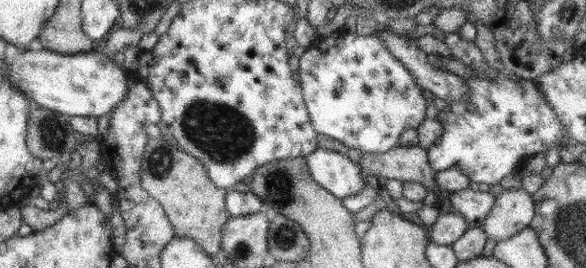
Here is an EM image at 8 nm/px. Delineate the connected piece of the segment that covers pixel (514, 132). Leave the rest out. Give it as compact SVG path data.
M475 71L472 77L465 80L465 84L469 88L469 101L454 101L445 110L438 111L436 119L441 122L443 131L427 149L428 162L435 171L459 166L470 181L495 186L509 174L518 174L519 168L529 156L546 152L549 148L562 150L567 146L569 134L566 127L534 80L520 82L499 77L496 80L486 80Z

